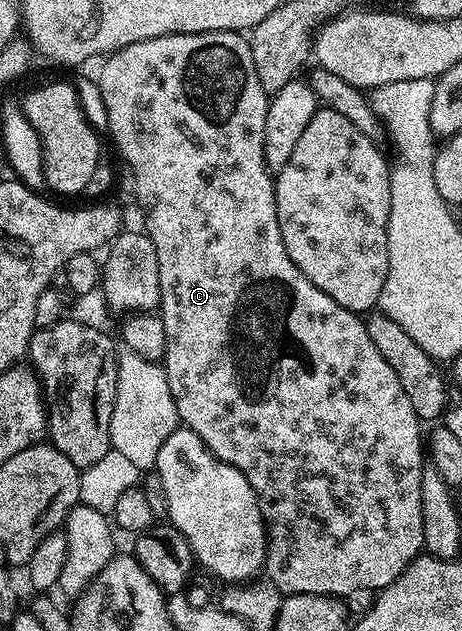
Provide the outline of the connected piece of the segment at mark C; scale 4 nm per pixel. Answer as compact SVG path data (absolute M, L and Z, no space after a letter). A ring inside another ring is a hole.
M206 31L205 33L193 33L192 35L162 35L161 37L153 37L145 41L130 43L128 47L121 47L117 51L112 51L110 55L102 60L102 63L103 68L99 71L99 99L103 102L104 113L107 114L107 127L111 130L111 139L115 142L116 149L123 154L123 159L127 162L125 163L126 170L131 172L134 181L136 181L134 198L136 200L139 199L144 213L147 214L145 233L153 241L153 249L157 249L157 273L161 281L161 297L159 298L157 314L163 318L163 324L165 325L165 349L167 350L161 362L169 381L169 393L173 393L173 401L177 405L180 424L188 427L193 433L197 433L197 437L201 437L203 444L221 461L241 469L241 473L245 473L249 485L253 485L253 493L257 493L259 508L263 510L263 523L267 527L265 575L269 582L279 590L280 595L317 593L318 595L348 597L347 595L355 595L358 591L371 591L370 593L382 591L390 583L397 581L397 577L401 577L401 573L405 573L405 569L423 551L421 481L423 480L423 469L425 466L425 443L424 440L423 443L419 440L421 420L417 417L417 413L413 413L413 404L409 402L409 396L405 394L405 389L401 389L401 381L397 381L397 373L393 373L393 369L389 369L389 361L385 361L385 357L381 357L381 353L377 353L377 345L373 345L373 341L369 341L366 322L356 312L337 305L337 301L333 301L333 297L321 293L321 289L317 289L317 285L313 285L313 281L309 281L309 277L305 277L305 273L301 273L301 269L297 269L297 265L293 265L289 253L285 253L285 241L281 241L281 229L277 225L275 180L266 161L263 159L265 113L267 112L269 96L257 77L257 69L253 65L253 53L251 52L250 42L237 31Z

